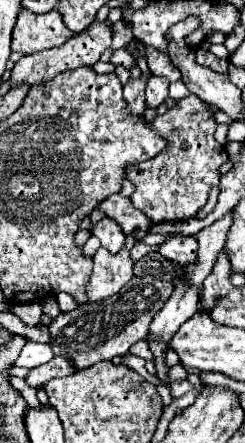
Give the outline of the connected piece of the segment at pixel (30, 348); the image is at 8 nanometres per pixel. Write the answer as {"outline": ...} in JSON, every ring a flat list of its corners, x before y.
{"outline":[[28,341,28,343,22,347,22,351,20,351,18,359,16,359,16,365,18,365,18,367,28,367,28,369,32,369,32,367,38,367,38,365,50,361,52,357,54,357,54,353,52,353,52,347,50,347,48,343]]}

